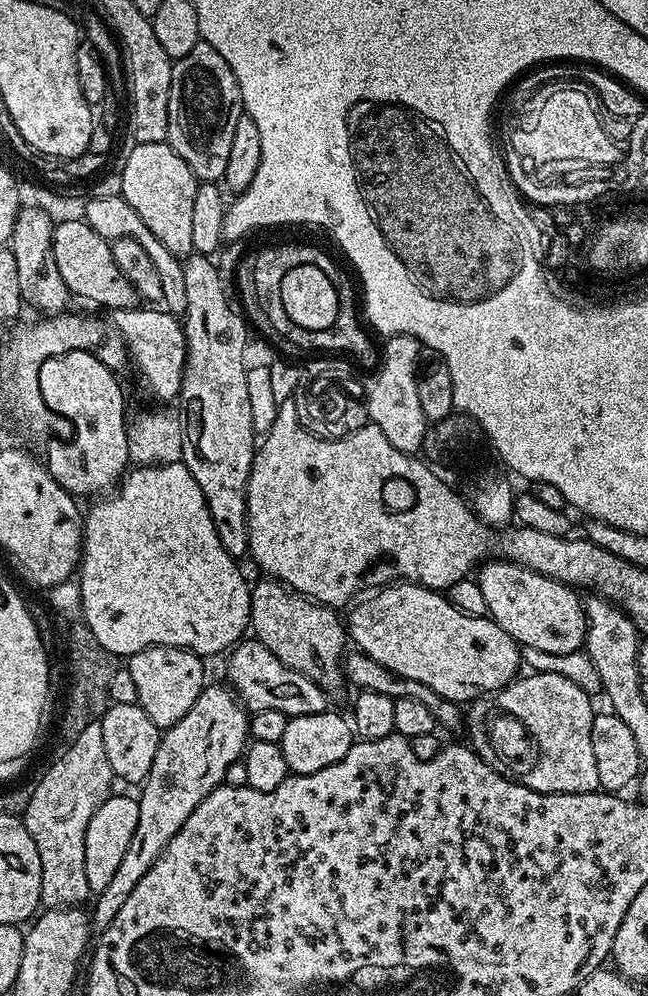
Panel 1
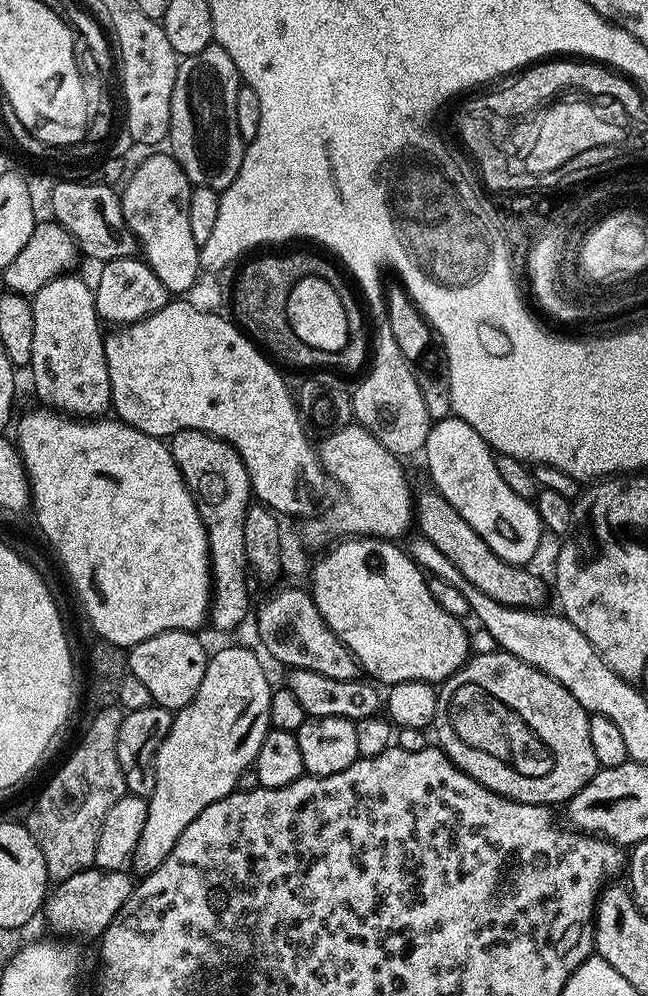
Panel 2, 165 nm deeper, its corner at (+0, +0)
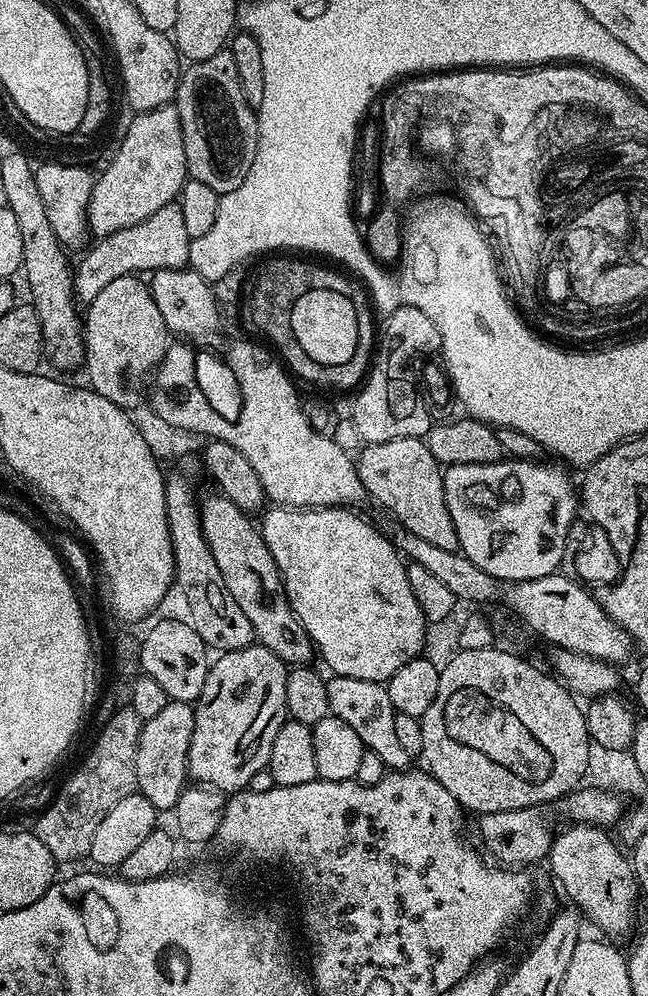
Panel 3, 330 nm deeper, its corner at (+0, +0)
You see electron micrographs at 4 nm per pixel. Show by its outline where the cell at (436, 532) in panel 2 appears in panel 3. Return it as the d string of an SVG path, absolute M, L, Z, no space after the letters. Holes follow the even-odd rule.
M421 437L394 438L390 442L378 442L361 447L360 456L356 460L356 473L362 478L362 486L368 491L369 497L377 500L384 508L393 512L395 523L406 526L410 534L418 534L422 542L431 542L442 550L457 551L460 547L458 534L454 530L454 518L446 506L444 493L444 473L442 465L430 454L427 443Z

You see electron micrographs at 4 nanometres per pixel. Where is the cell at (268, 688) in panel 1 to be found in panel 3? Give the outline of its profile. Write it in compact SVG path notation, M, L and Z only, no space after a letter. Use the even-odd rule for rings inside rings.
M333 675L331 679L327 681L329 713L342 718L342 722L346 722L346 726L355 730L358 738L362 738L365 749L378 754L378 758L382 758L385 769L407 769L410 758L406 754L406 750L402 750L402 746L394 734L394 718L397 710L390 702L387 687L378 680L346 678L337 675Z

